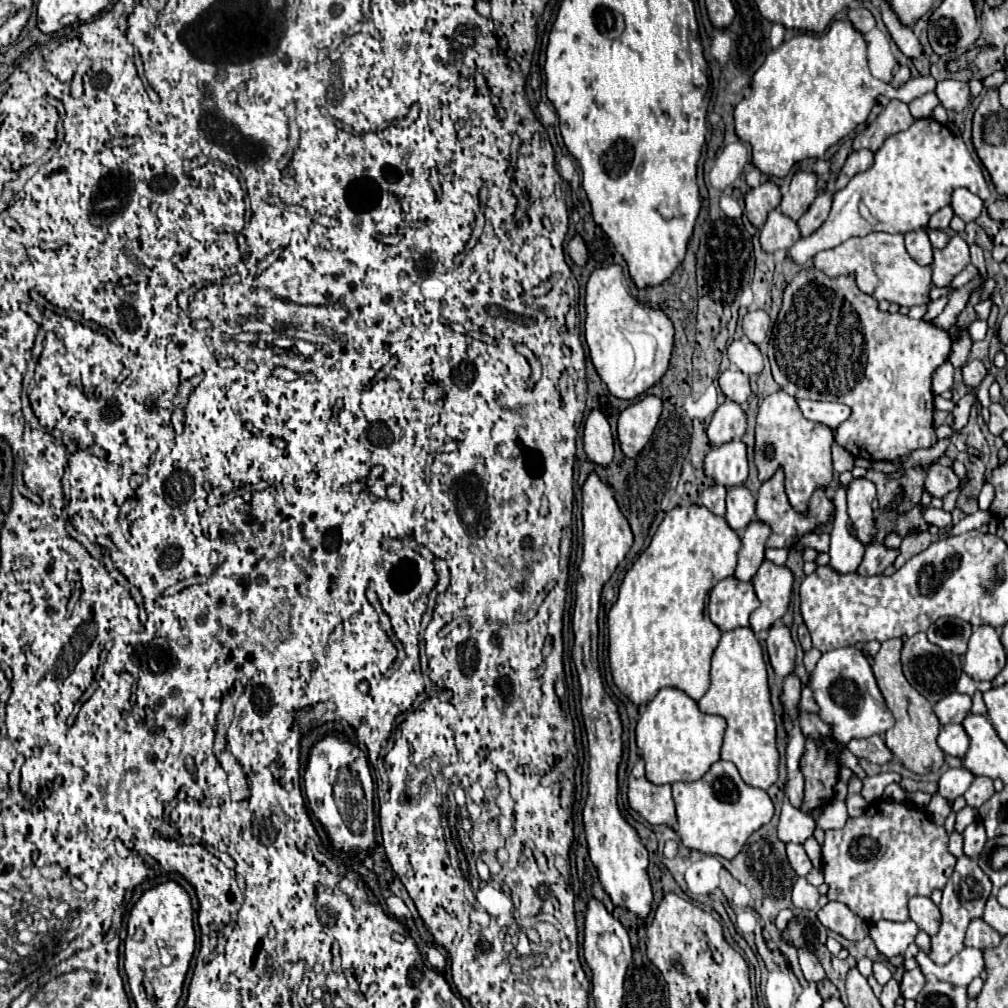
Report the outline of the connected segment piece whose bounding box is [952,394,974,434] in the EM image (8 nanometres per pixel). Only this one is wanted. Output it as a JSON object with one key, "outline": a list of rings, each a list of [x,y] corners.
{"outline":[[[966,394],[966,396],[962,396],[962,398],[956,402],[956,406],[954,406],[954,410],[952,410],[952,414],[954,414],[952,430],[954,430],[954,434],[956,434],[956,430],[962,430],[962,428],[968,424],[968,416],[970,416],[972,402],[974,402],[974,396],[972,396],[972,394]]]}

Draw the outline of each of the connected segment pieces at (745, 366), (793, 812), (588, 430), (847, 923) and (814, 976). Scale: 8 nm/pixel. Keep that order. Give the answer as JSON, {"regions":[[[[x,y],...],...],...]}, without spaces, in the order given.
{"regions":[[[[746,336],[734,340],[728,346],[728,358],[730,362],[742,372],[742,374],[760,374],[762,372],[762,354],[756,344],[752,344]]],[[[784,798],[784,806],[780,812],[780,824],[778,824],[778,838],[788,844],[788,842],[796,842],[796,844],[804,844],[808,838],[812,838],[816,828],[816,822],[802,814],[798,808],[794,808],[786,798]]],[[[592,410],[584,426],[584,450],[588,458],[600,466],[608,466],[614,456],[612,444],[612,430],[606,416],[600,410]]],[[[830,900],[816,912],[816,916],[824,928],[848,940],[864,940],[868,936],[868,924],[860,916],[852,914],[852,910],[848,910],[848,906],[844,906],[842,902]]],[[[800,948],[798,950],[798,959],[800,968],[804,972],[804,978],[808,982],[820,982],[820,980],[824,980],[824,976],[826,976],[824,968],[820,966],[818,958],[812,952],[808,952],[806,948]]]]}

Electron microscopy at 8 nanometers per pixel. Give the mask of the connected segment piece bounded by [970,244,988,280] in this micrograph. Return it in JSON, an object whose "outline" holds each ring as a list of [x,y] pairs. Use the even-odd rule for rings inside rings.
{"outline":[[[972,244],[972,246],[970,246],[970,258],[972,264],[978,268],[978,274],[986,280],[988,276],[986,276],[986,262],[984,262],[984,252],[982,252],[982,248],[976,246],[976,244]]]}

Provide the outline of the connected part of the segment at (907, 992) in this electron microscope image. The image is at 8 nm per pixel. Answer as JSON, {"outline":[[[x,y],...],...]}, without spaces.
{"outline":[[[912,968],[912,970],[904,972],[904,978],[902,978],[902,982],[900,982],[900,996],[902,996],[904,1000],[916,998],[916,996],[920,994],[920,990],[922,990],[924,984],[926,984],[924,974],[922,974],[918,968]]]}

